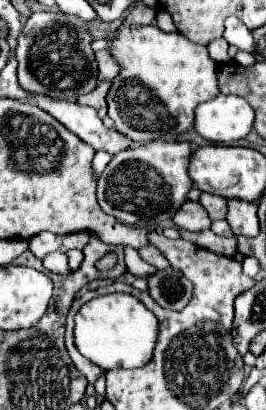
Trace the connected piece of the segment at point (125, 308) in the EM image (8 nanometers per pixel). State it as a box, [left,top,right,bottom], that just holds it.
[75,294,157,370]

